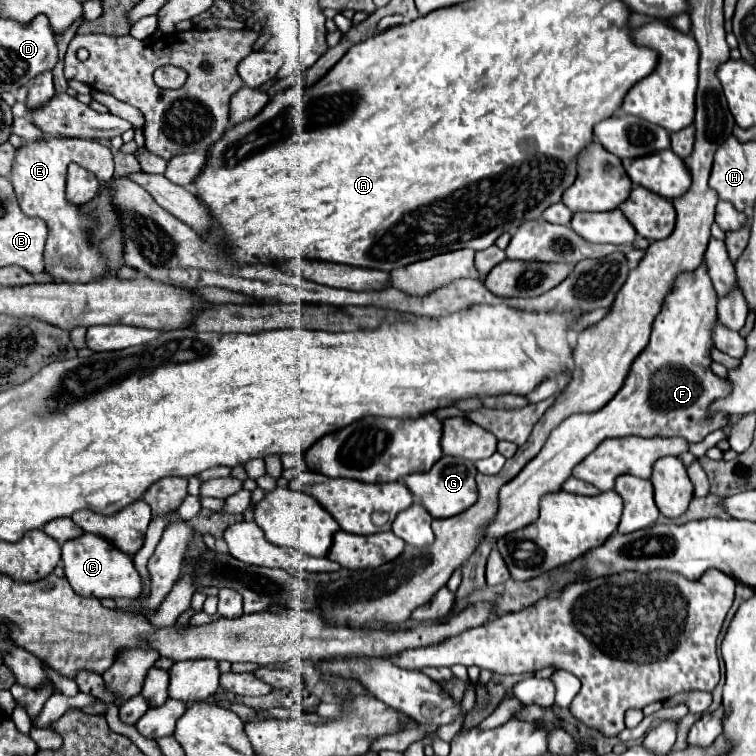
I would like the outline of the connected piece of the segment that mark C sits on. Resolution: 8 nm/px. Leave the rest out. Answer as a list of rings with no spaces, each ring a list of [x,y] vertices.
[[[82,534],[82,538],[74,538],[62,544],[62,562],[64,574],[70,586],[80,596],[94,596],[94,598],[138,598],[142,594],[142,580],[136,572],[132,558],[112,546],[108,540],[96,534]]]

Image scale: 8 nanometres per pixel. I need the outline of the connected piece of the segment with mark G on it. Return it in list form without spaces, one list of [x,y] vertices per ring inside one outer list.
[[[442,456],[430,472],[422,474],[408,474],[404,478],[404,484],[408,490],[414,494],[414,498],[426,506],[426,510],[432,514],[432,518],[450,518],[456,516],[464,510],[468,510],[476,498],[478,498],[478,488],[476,488],[476,466],[472,460],[464,458],[454,458],[454,456]]]

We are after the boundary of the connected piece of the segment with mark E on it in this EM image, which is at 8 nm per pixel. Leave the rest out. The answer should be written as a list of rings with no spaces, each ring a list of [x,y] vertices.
[[[46,136],[40,142],[26,142],[16,148],[10,182],[14,186],[22,212],[26,216],[42,218],[48,226],[48,242],[44,252],[46,274],[64,282],[90,282],[104,278],[104,258],[92,244],[88,244],[92,220],[82,214],[80,206],[66,202],[66,168],[70,162],[80,164],[88,172],[96,174],[102,182],[110,180],[114,174],[112,152],[96,140]]]

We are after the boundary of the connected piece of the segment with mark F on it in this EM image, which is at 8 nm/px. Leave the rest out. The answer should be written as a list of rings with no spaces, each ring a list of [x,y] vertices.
[[[702,262],[702,266],[698,266],[696,270],[692,270],[692,274],[682,274],[678,280],[676,280],[676,286],[672,286],[672,292],[668,292],[668,298],[664,300],[664,306],[662,306],[662,310],[660,310],[660,314],[656,316],[656,320],[654,320],[654,324],[652,324],[652,334],[650,334],[650,340],[648,340],[648,346],[638,354],[638,358],[632,362],[632,366],[630,366],[630,372],[628,372],[628,376],[626,376],[626,380],[624,380],[624,386],[616,392],[616,396],[604,406],[604,408],[600,408],[598,412],[592,412],[592,414],[576,414],[576,416],[570,416],[570,418],[566,418],[552,434],[550,434],[550,438],[546,440],[546,444],[542,446],[542,450],[520,470],[520,474],[514,478],[514,480],[510,480],[502,490],[500,490],[500,510],[498,510],[498,514],[496,514],[496,518],[494,518],[494,522],[492,524],[488,524],[486,526],[486,530],[484,530],[484,538],[494,538],[494,540],[498,540],[498,538],[502,538],[504,534],[508,534],[508,532],[512,532],[512,530],[518,530],[518,528],[524,528],[524,526],[528,526],[530,522],[534,522],[536,518],[538,518],[538,502],[540,502],[540,498],[544,496],[544,494],[548,494],[548,492],[556,492],[556,490],[560,490],[562,488],[562,484],[566,482],[566,478],[572,474],[572,470],[574,470],[574,466],[580,462],[580,460],[584,460],[602,440],[606,440],[606,438],[624,438],[624,436],[646,436],[646,438],[650,438],[650,436],[680,436],[680,438],[684,438],[684,440],[688,440],[688,442],[702,442],[710,432],[714,432],[714,430],[718,430],[718,428],[724,428],[724,426],[728,426],[728,422],[730,422],[730,416],[728,414],[720,414],[720,412],[716,412],[716,414],[710,414],[710,404],[712,402],[716,402],[716,400],[720,400],[720,398],[724,398],[724,396],[728,396],[730,394],[730,382],[726,380],[726,378],[718,378],[712,370],[710,370],[710,364],[712,364],[712,358],[710,358],[710,350],[712,350],[712,346],[714,346],[714,342],[712,342],[712,326],[716,324],[716,320],[718,320],[718,314],[716,314],[716,302],[718,302],[718,298],[716,298],[716,290],[714,290],[714,286],[712,286],[712,280],[708,278],[708,268],[704,266],[704,262]]]

